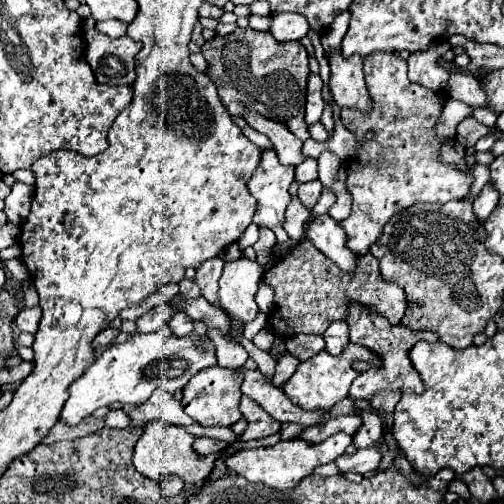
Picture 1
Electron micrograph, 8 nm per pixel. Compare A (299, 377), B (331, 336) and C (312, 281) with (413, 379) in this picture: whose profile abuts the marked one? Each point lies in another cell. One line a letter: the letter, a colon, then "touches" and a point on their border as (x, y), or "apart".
A: touches (361, 362)
B: touches (348, 329)
C: touches (371, 311)

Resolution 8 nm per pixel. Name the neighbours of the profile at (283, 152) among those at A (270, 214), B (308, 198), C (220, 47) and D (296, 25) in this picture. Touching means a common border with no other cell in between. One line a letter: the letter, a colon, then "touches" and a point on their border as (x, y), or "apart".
A: touches (279, 159)
B: apart
C: touches (275, 121)
D: apart

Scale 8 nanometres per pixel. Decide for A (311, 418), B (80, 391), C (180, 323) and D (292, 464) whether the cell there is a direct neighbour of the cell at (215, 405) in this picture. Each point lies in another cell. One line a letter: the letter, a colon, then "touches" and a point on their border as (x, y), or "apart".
A: touches (241, 381)
B: touches (199, 372)
C: apart
D: apart

